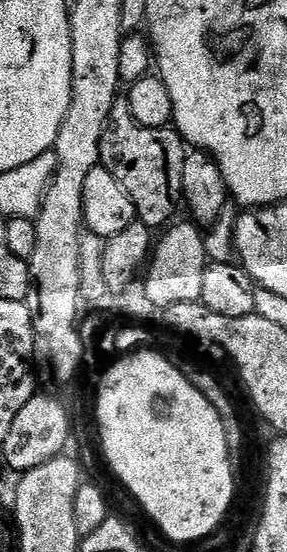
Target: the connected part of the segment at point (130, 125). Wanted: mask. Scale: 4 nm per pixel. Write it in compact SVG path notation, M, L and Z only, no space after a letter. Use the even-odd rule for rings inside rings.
M119 100L115 102L112 112L108 116L108 124L104 128L104 136L100 140L100 156L102 157L101 165L108 168L108 172L112 172L112 176L116 176L116 180L120 180L120 184L124 184L124 188L128 192L128 196L132 196L132 200L138 209L138 221L143 222L145 226L157 228L157 226L165 227L167 224L175 221L176 215L174 213L178 210L178 205L183 205L184 199L182 196L182 181L184 180L184 160L188 153L187 143L184 141L181 134L174 128L146 128L144 124L140 124L134 119L132 108L129 101Z

